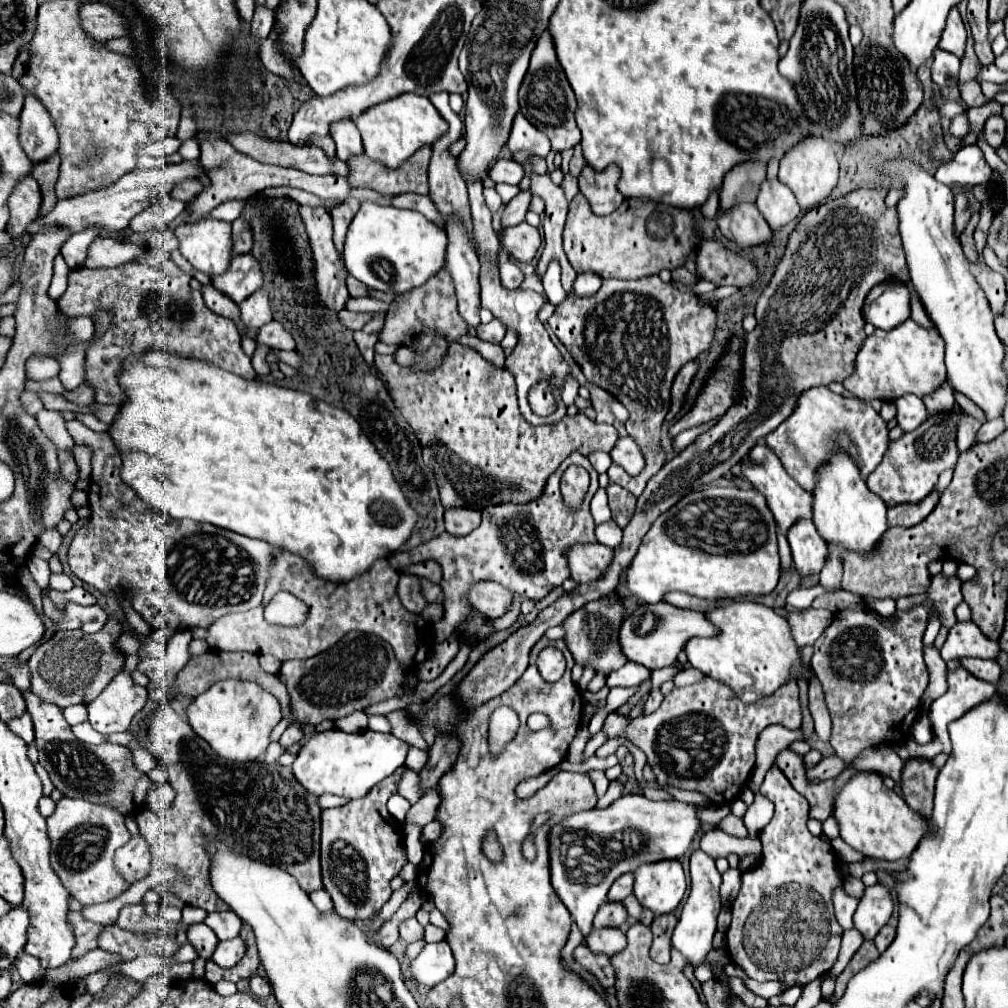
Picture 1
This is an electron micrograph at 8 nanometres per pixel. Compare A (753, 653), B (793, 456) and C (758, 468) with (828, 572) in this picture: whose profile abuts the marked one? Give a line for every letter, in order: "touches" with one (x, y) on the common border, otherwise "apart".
A: apart
B: apart
C: apart

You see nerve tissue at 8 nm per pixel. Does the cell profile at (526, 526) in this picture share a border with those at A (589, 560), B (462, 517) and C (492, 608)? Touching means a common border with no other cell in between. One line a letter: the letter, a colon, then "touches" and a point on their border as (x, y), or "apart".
A: touches (569, 549)
B: touches (470, 532)
C: touches (487, 581)

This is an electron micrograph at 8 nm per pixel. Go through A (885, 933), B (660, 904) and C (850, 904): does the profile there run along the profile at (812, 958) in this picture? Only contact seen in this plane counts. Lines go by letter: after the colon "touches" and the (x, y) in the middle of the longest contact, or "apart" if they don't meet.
A: apart
B: apart
C: touches (833, 908)

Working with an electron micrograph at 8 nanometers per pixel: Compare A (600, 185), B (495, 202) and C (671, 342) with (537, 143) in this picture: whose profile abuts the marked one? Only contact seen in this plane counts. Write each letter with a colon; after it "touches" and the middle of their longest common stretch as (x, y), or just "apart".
A: apart
B: apart
C: touches (525, 149)

